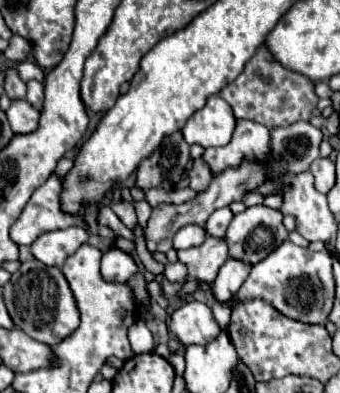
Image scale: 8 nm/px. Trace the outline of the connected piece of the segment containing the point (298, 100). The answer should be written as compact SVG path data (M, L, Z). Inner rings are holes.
M265 45L257 49L253 59L245 65L243 73L219 95L231 105L237 119L251 119L267 125L269 129L287 127L295 121L309 121L311 111L317 107L319 101L319 97L315 95L315 83L309 77L303 77L301 73L289 71L279 65L279 61L275 61Z

